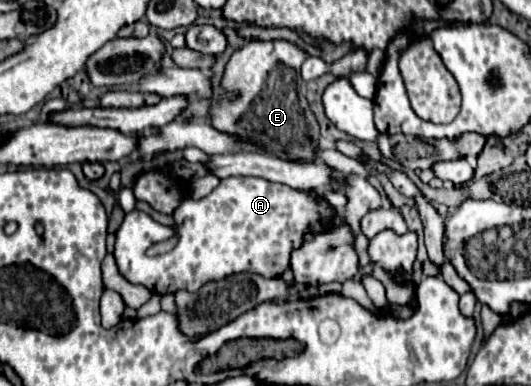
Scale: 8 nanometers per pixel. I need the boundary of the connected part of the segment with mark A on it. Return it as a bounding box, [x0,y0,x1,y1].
[115,178,335,294]

